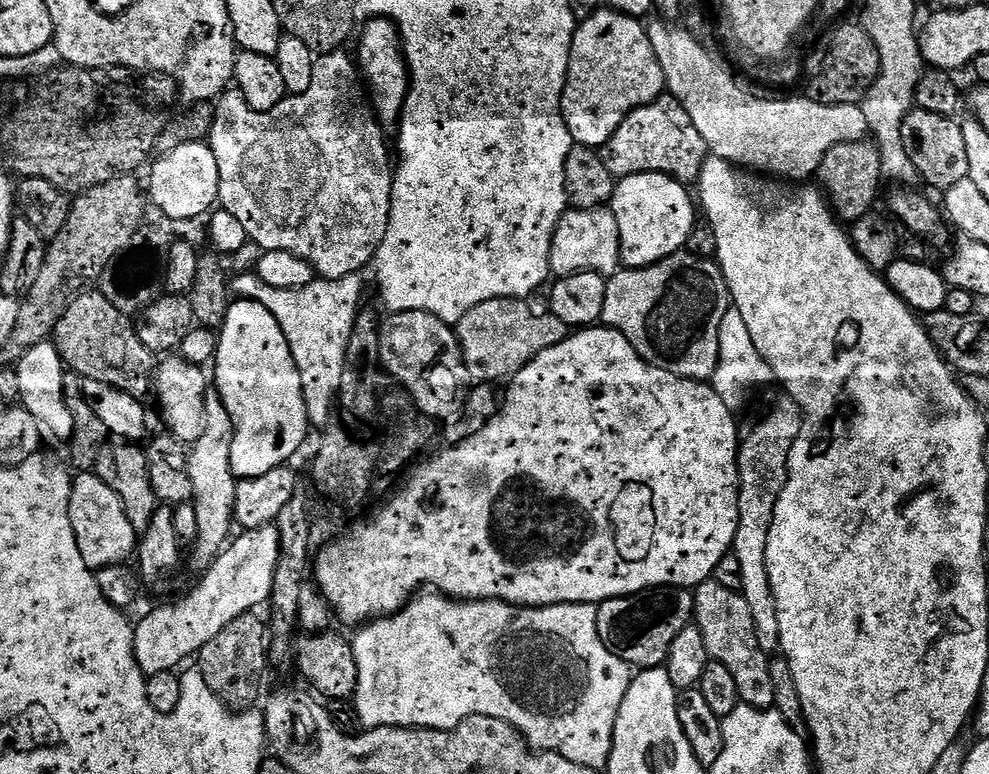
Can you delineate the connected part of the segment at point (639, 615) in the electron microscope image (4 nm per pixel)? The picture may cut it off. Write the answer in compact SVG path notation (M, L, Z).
M665 586L662 588L647 588L644 592L635 592L629 596L603 600L596 610L598 634L606 647L615 656L622 658L622 662L626 662L628 667L633 670L659 668L667 665L670 645L674 642L674 638L678 638L678 634L682 634L684 627L693 623L692 597L693 593L687 588Z

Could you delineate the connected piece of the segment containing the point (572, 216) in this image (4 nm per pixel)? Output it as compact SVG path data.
M611 207L572 208L564 213L554 230L550 246L550 272L553 277L569 276L575 272L597 272L600 276L611 278L620 267L620 235Z

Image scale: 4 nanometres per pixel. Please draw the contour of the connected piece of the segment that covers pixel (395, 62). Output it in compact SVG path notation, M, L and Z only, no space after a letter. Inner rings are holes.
M372 18L365 24L368 25L360 36L358 68L370 89L370 103L377 120L385 129L395 129L400 123L400 115L404 112L408 97L408 60L404 57L404 42L391 20Z

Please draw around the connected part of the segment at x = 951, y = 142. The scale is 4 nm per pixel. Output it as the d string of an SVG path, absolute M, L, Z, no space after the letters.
M913 107L902 122L902 142L910 162L914 162L917 177L925 180L930 187L937 188L940 194L948 192L950 186L958 186L958 182L969 179L972 174L970 161L966 158L964 129L958 121L951 116L930 114L930 110Z

